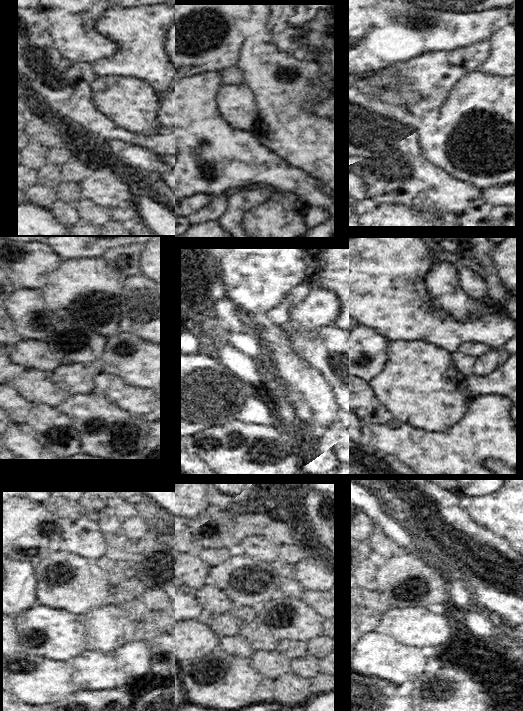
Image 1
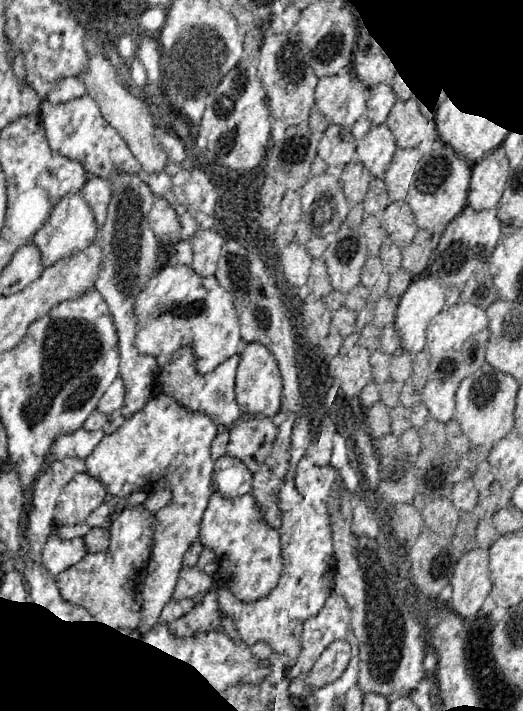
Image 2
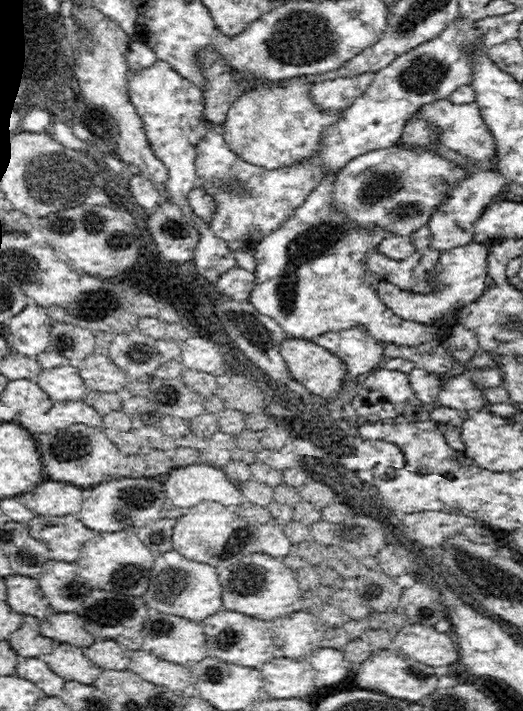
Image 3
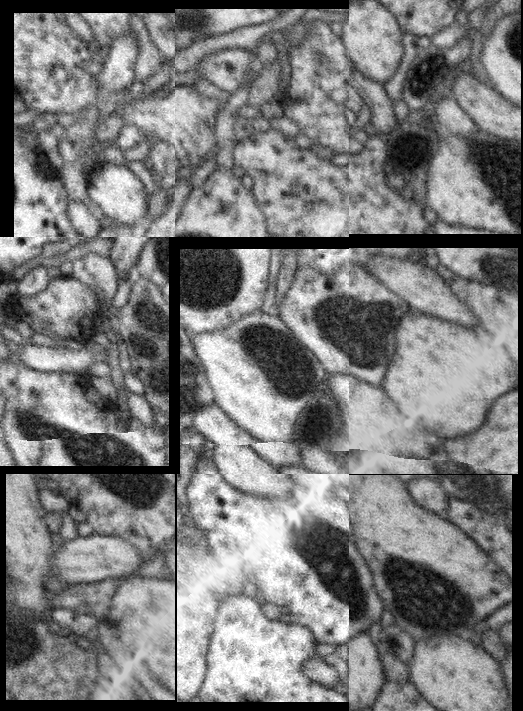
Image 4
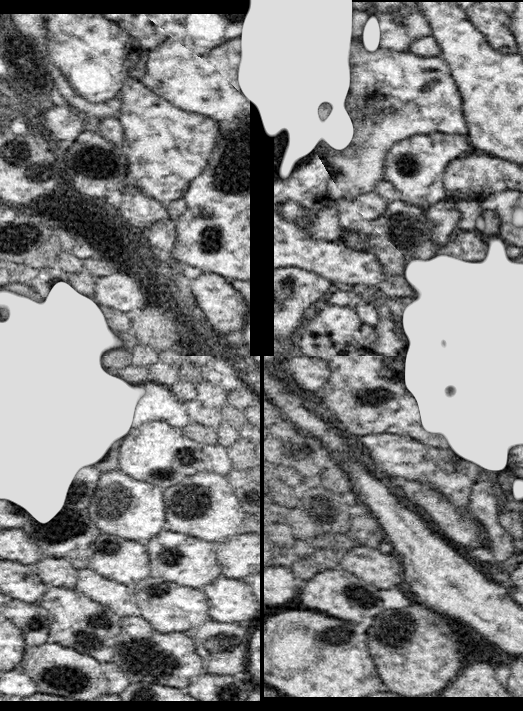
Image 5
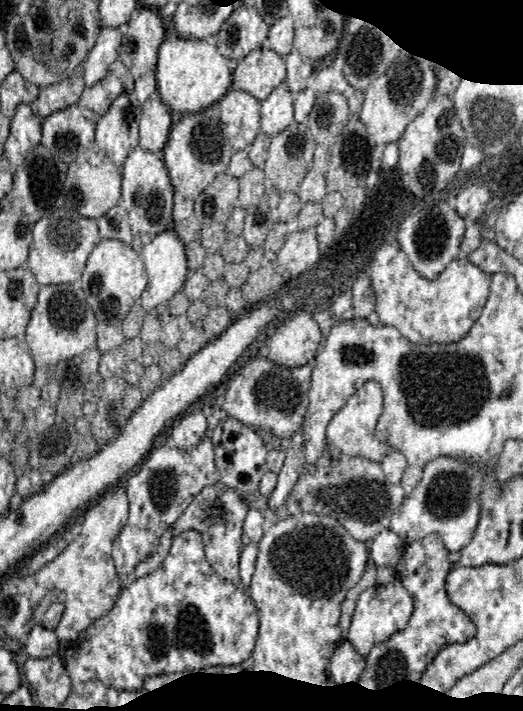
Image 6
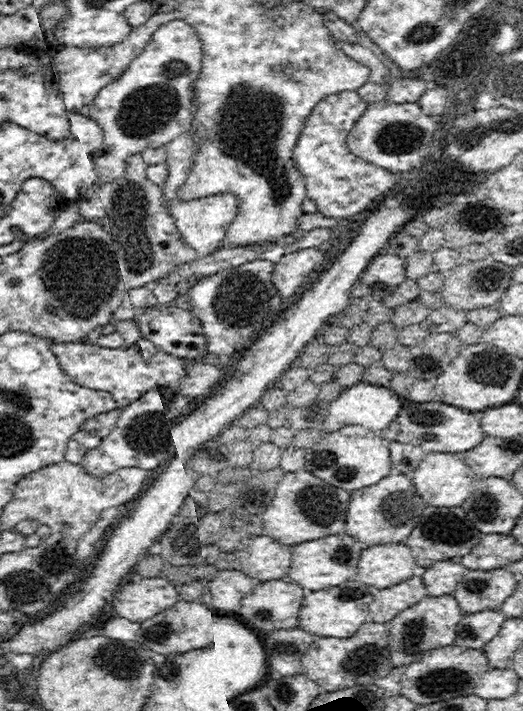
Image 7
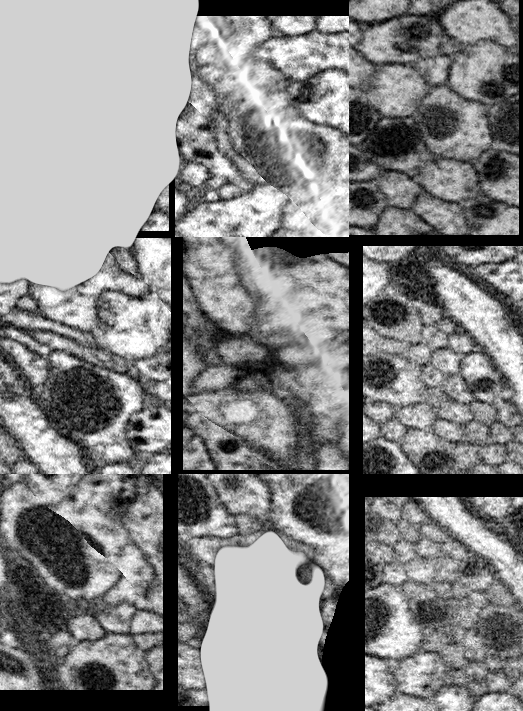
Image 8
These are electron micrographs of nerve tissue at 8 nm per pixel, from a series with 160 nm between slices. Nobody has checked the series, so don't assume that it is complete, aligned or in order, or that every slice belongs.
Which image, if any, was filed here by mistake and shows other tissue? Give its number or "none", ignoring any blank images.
4

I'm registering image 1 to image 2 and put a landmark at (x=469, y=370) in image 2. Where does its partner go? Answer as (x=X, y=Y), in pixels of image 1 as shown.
(x=43, y=552)

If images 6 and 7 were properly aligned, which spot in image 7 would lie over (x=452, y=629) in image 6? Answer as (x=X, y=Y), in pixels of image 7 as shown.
(x=11, y=139)

